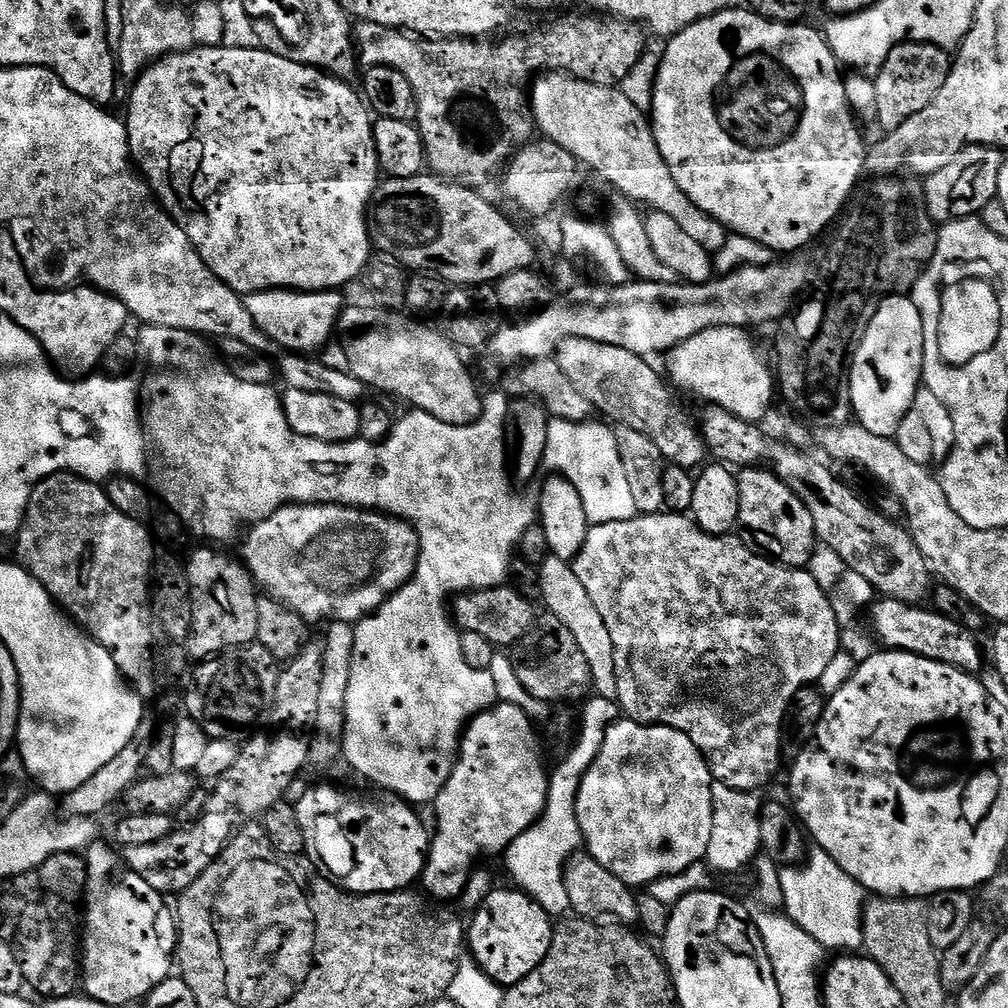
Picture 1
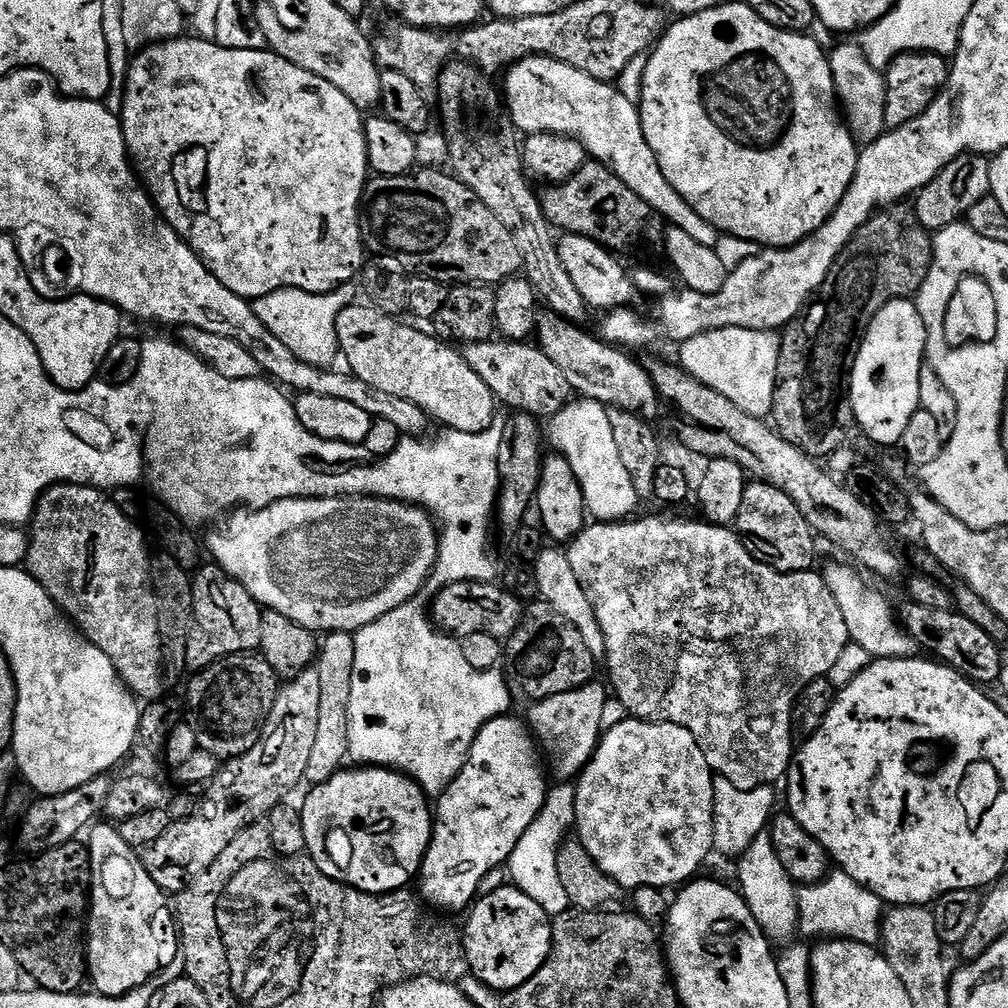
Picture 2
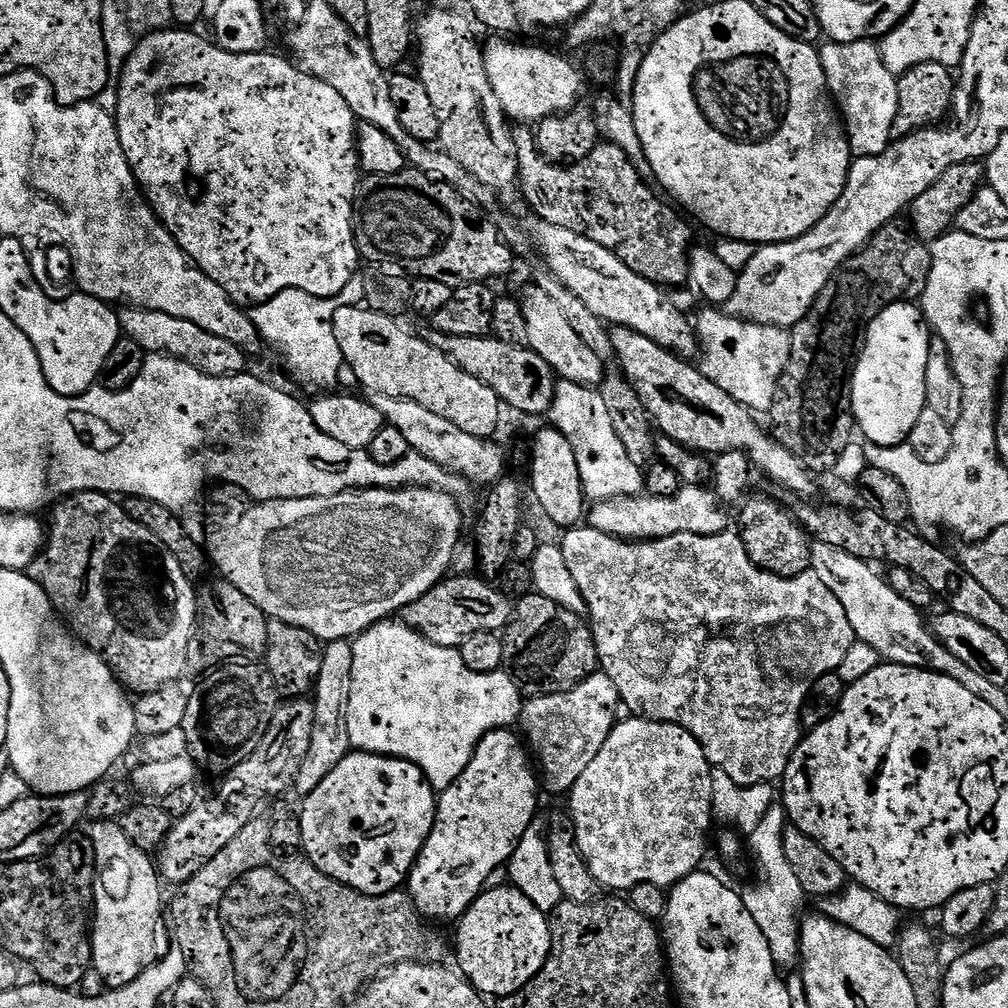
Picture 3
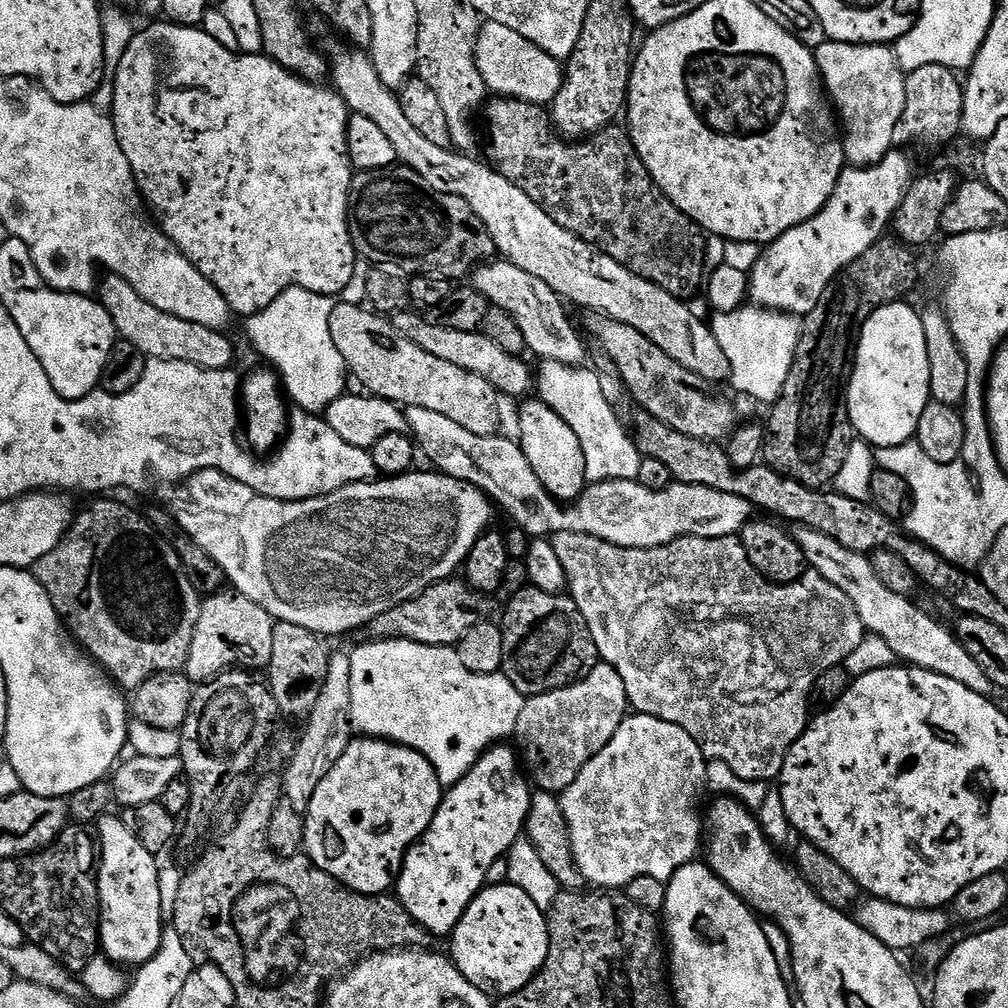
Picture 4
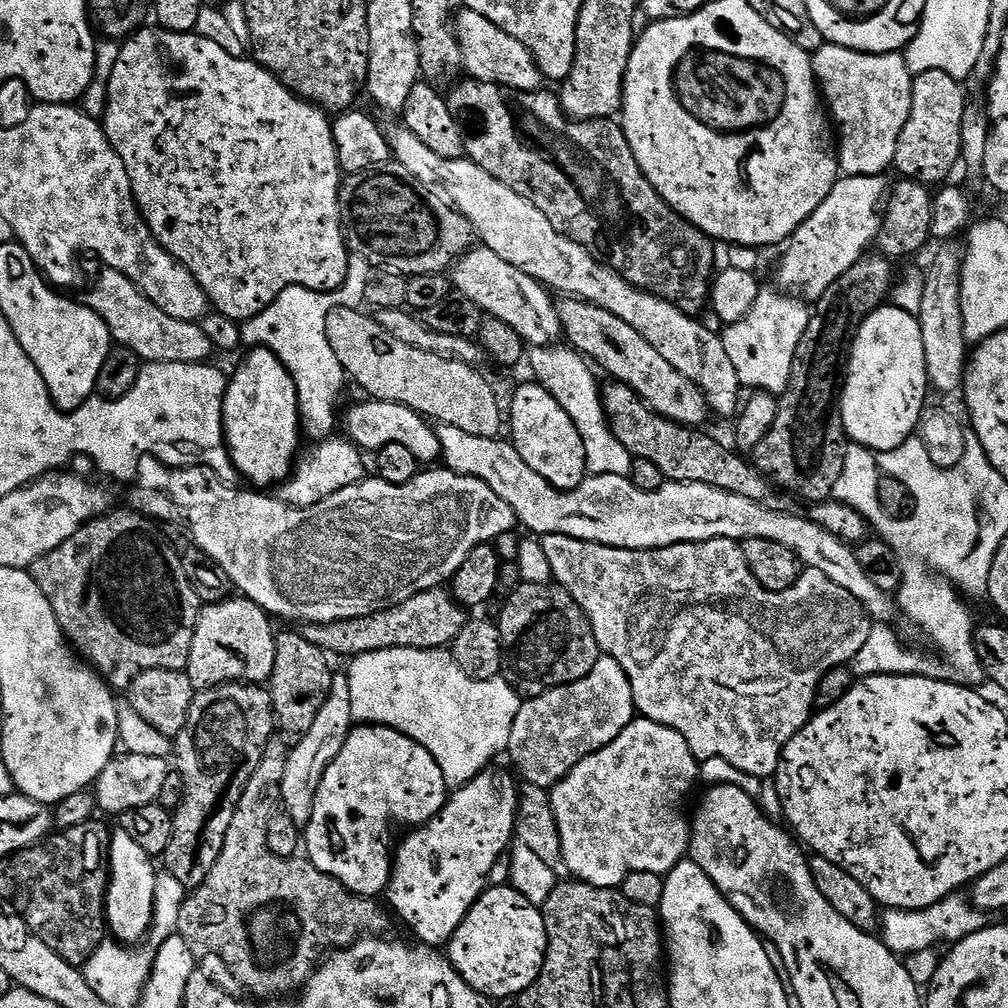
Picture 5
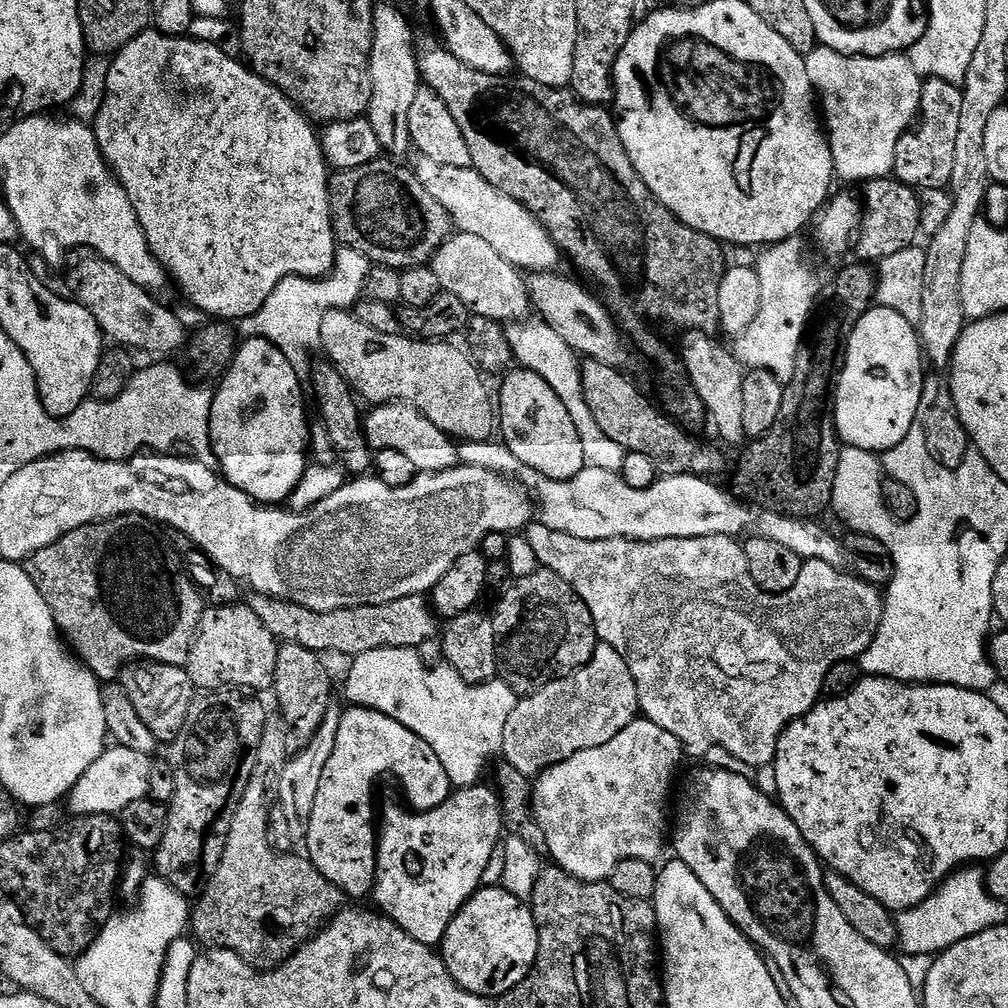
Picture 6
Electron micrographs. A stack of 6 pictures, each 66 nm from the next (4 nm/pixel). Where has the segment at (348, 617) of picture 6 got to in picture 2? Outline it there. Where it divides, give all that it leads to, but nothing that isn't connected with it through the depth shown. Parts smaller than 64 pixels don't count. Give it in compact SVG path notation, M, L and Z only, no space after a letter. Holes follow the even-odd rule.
M471 580L470 582L454 582L441 592L435 593L430 600L432 623L441 632L447 632L453 638L463 638L470 634L485 632L502 642L518 630L520 621L524 619L525 605L514 594L510 594L496 582Z

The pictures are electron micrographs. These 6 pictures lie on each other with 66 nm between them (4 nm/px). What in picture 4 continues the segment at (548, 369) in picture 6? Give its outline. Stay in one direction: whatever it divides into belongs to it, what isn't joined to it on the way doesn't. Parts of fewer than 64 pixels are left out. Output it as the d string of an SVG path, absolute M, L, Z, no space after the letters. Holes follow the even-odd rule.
M551 362L552 370L552 409L564 419L578 434L582 442L582 454L586 454L586 474L588 480L635 480L641 455L636 448L636 441L624 433L620 420L616 417L617 409L606 402L602 394L602 382L595 371L588 366L573 366L562 362Z

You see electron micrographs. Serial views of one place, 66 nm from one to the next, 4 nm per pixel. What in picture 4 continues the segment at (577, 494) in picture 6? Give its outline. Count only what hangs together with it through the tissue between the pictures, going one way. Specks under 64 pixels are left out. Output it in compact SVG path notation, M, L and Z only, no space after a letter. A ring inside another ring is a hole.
M409 408L406 415L407 431L418 445L423 459L425 456L435 471L473 484L475 488L481 488L499 507L501 504L508 511L509 518L513 520L511 523L530 538L550 538L555 532L573 532L590 534L594 538L602 538L602 542L610 542L623 548L657 548L672 540L680 540L684 536L698 538L736 536L754 516L752 504L734 494L722 494L706 486L690 486L675 482L669 484L666 490L655 492L646 490L646 486L637 484L635 480L601 480L589 483L577 500L571 501L570 506L565 506L544 489L542 482L538 482L538 474L534 474L530 462L526 462L526 454L515 439L507 440L504 434L494 436L470 434L470 430L458 426L458 422L445 418L434 410ZM797 527L794 535L807 567L822 574L826 582L838 586L838 590L842 590L842 594L850 598L865 629L882 642L886 642L886 646L894 650L897 661L914 668L925 668L946 678L954 678L954 682L962 682L962 686L974 690L974 694L986 697L993 695L994 689L990 678L982 674L978 662L974 662L974 658L966 654L966 650L955 635L949 629L947 632L934 617L927 616L920 608L915 608L909 597L894 594L894 590L886 590L886 586L882 586L882 582L874 574L871 559L865 553L846 550L846 546L838 546L834 538L818 534L818 530Z

